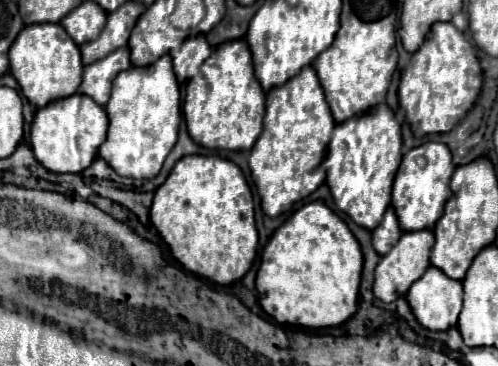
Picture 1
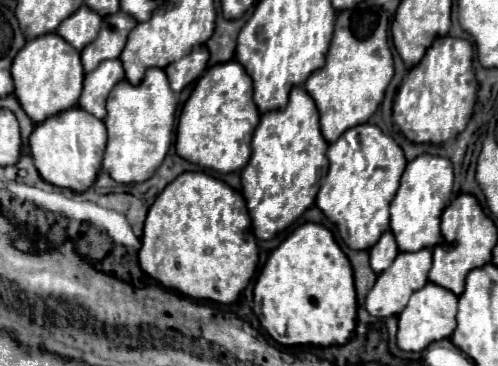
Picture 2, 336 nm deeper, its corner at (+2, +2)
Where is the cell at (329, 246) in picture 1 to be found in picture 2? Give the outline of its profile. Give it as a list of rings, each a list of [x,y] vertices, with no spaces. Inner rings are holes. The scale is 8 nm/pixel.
[[[312,222],[298,226],[298,228],[270,254],[270,258],[268,258],[268,262],[264,264],[264,268],[262,268],[262,272],[260,272],[258,280],[256,280],[256,286],[254,286],[254,314],[260,318],[262,328],[264,328],[278,344],[282,344],[282,346],[342,346],[342,344],[346,344],[346,342],[350,340],[350,336],[352,336],[352,332],[354,332],[354,328],[356,328],[357,309],[354,278],[352,278],[352,266],[350,266],[346,254],[340,250],[340,246],[336,244],[336,240],[334,240],[334,236],[332,236],[330,230],[326,230],[326,228],[320,226],[320,224],[312,224]]]

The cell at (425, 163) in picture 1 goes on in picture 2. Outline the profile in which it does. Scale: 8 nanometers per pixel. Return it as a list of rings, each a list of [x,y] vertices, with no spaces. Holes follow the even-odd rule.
[[[422,154],[408,162],[400,188],[390,204],[390,230],[396,236],[402,252],[416,252],[416,248],[434,248],[440,244],[440,216],[452,200],[452,162],[442,156]]]

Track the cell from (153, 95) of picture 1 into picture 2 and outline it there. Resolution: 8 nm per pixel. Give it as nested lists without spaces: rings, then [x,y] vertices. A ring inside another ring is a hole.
[[[148,68],[142,84],[132,86],[122,80],[108,96],[108,116],[104,124],[108,128],[108,146],[104,152],[102,168],[120,184],[136,184],[148,180],[162,164],[174,130],[176,96],[168,84],[162,68]]]

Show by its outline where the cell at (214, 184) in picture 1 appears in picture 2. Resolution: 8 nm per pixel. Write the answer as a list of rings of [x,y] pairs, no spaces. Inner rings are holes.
[[[184,172],[170,182],[164,192],[152,204],[144,234],[142,248],[138,252],[140,268],[166,288],[174,288],[185,297],[194,300],[210,300],[218,304],[234,302],[248,286],[258,264],[258,244],[252,232],[252,220],[248,216],[242,194],[224,184],[222,180],[204,172]]]

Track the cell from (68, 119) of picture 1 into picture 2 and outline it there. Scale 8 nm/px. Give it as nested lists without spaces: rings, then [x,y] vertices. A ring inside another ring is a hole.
[[[70,108],[56,116],[50,116],[42,124],[36,124],[30,136],[30,154],[40,176],[58,188],[68,188],[72,192],[86,192],[102,166],[102,156],[106,148],[106,126],[96,116],[90,116],[82,108]]]

